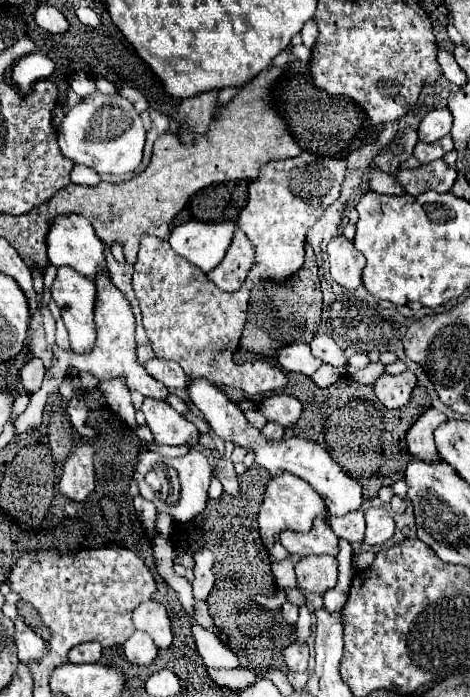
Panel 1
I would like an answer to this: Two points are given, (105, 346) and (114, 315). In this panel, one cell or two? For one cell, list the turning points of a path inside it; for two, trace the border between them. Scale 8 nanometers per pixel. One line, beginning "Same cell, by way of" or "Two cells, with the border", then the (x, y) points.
Same cell, by way of (113, 331)

